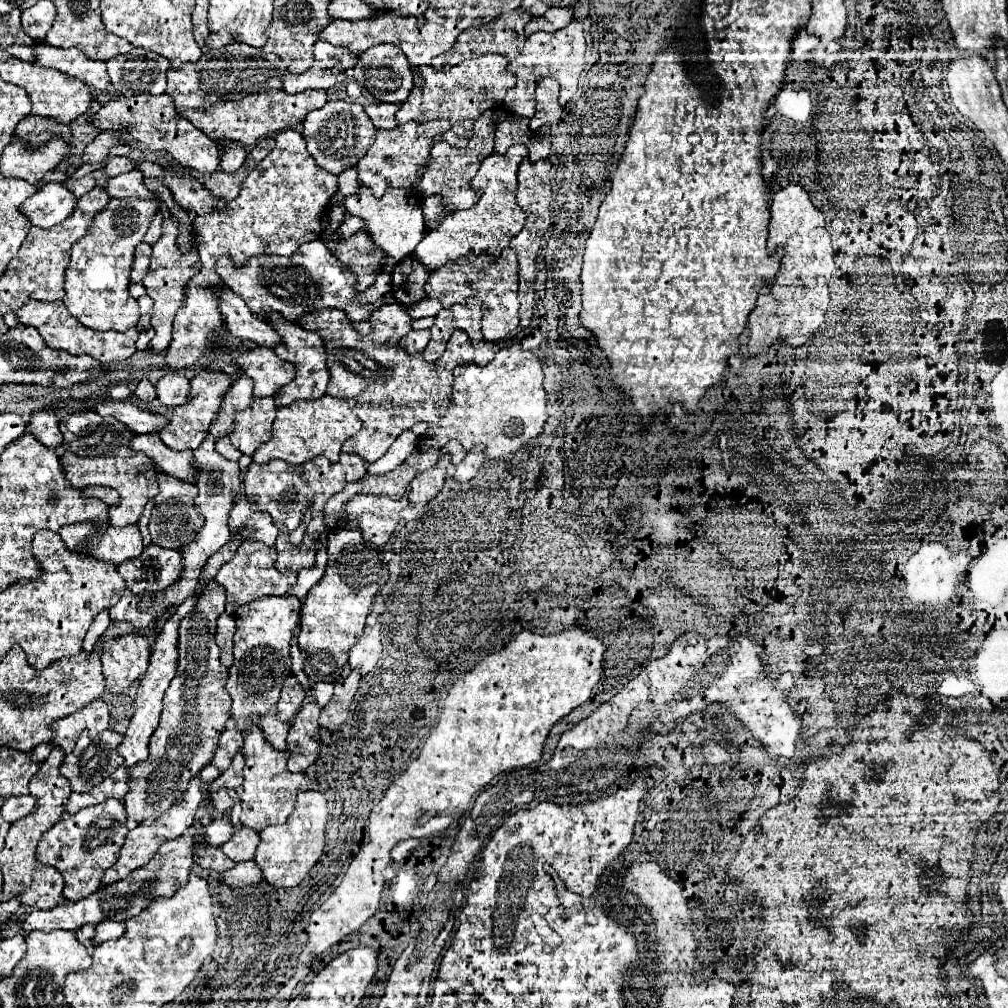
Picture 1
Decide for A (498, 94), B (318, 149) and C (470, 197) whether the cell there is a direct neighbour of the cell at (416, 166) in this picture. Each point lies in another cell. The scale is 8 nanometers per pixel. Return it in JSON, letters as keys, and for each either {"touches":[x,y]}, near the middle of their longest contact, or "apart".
{"A":{"touches":[429,121]},"B":{"touches":[367,149]},"C":{"touches":[423,170]}}

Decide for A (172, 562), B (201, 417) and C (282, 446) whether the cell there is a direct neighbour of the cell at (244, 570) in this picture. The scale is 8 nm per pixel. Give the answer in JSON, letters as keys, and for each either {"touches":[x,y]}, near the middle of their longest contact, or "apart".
{"A":"apart","B":"apart","C":"apart"}

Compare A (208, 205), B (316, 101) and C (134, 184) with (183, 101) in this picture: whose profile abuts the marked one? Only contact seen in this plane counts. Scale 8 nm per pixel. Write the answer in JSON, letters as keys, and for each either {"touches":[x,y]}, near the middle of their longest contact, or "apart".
{"A":"apart","B":{"touches":[228,100]},"C":"apart"}

